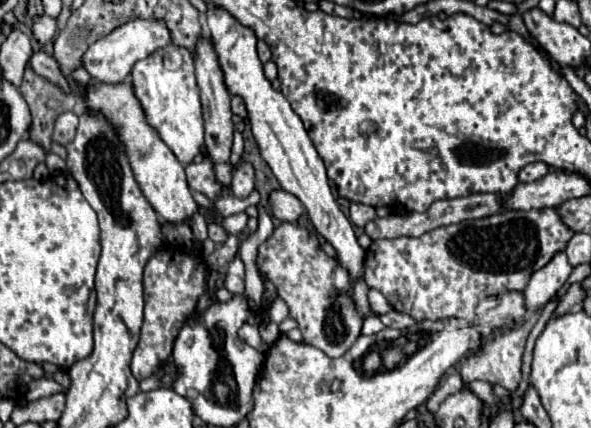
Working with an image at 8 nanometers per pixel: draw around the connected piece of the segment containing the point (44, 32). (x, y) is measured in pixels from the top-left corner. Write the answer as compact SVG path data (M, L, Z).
M41 16L41 18L33 18L33 36L41 42L47 44L49 40L53 40L57 32L57 20L49 18L49 16Z

